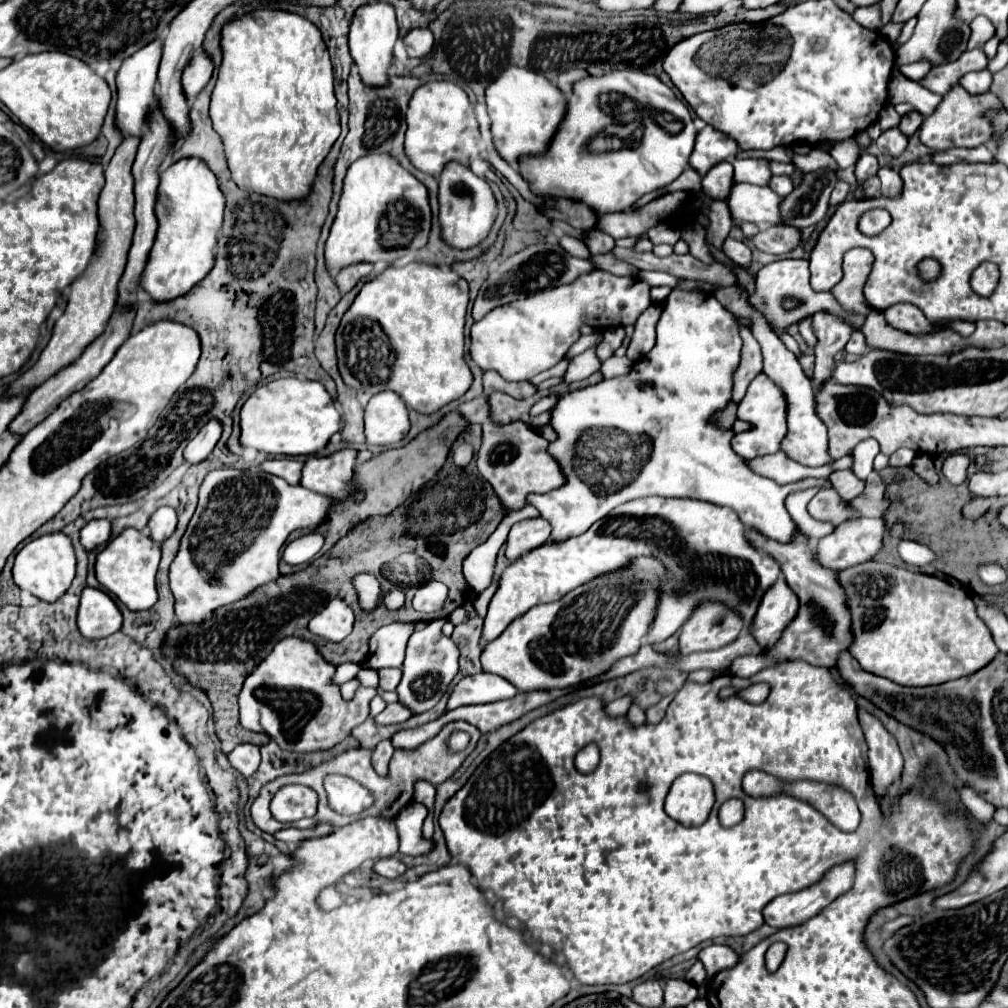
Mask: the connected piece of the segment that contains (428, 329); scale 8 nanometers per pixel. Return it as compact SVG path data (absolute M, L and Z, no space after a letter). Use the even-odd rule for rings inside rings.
M409 263L405 267L385 269L377 279L363 285L353 307L343 315L337 329L339 373L347 385L369 395L385 391L397 393L409 409L431 415L443 405L459 399L473 383L473 371L465 361L465 313L469 303L467 281L455 271L443 271L427 263Z

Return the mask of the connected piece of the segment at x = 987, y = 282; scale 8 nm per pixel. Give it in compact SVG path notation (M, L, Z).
M981 263L971 275L971 286L977 285L979 295L991 295L991 291L997 287L999 281L999 269L995 263Z

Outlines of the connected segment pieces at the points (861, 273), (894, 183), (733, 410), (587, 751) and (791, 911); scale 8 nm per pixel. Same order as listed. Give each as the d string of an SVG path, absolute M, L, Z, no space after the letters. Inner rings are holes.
M851 249L843 257L843 279L831 289L845 313L867 317L873 309L863 295L863 285L871 273L873 253L869 249Z
M883 167L883 169L879 169L877 175L881 179L881 195L891 197L891 199L895 199L895 197L901 195L903 181L901 181L901 177L899 177L897 171L893 171L889 167Z
M729 401L729 405L727 405L725 409L721 409L721 411L715 413L713 423L717 423L717 425L725 425L725 427L731 427L735 419L737 419L737 403L735 403L735 401Z
M587 743L575 757L575 767L579 773L591 773L599 763L599 749L595 743Z
M845 861L845 863L839 863L839 865L833 865L821 881L797 891L797 893L789 893L789 895L779 895L775 897L773 901L769 901L763 909L763 917L765 917L765 923L767 925L773 925L777 929L787 929L791 925L797 925L797 923L805 923L805 919L811 919L813 915L817 915L821 909L825 909L827 905L831 905L839 895L851 891L855 883L855 863L851 861Z

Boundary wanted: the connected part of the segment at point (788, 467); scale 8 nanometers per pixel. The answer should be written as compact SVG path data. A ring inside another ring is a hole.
M779 451L777 455L755 457L748 461L748 464L755 473L773 479L779 485L787 485L808 477L827 479L833 471L851 468L853 455L846 455L830 464L812 468L789 461L789 457L783 451Z

